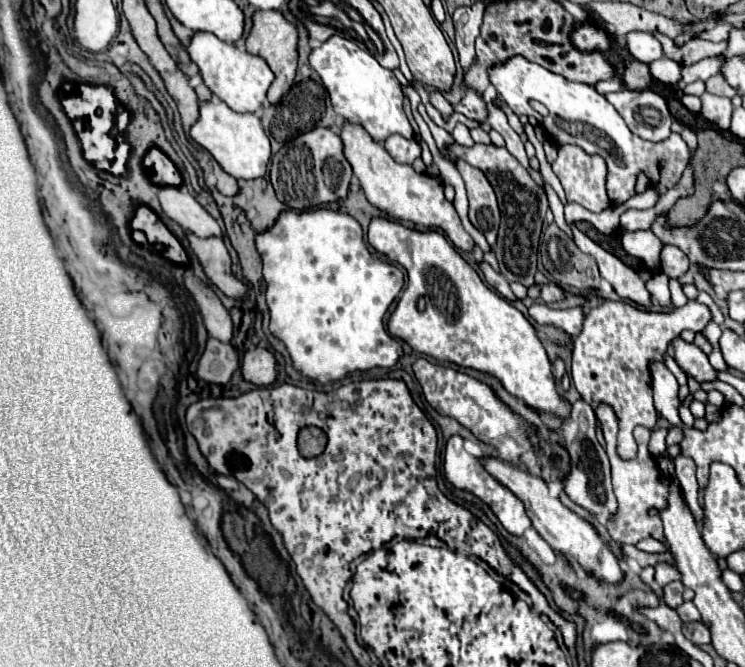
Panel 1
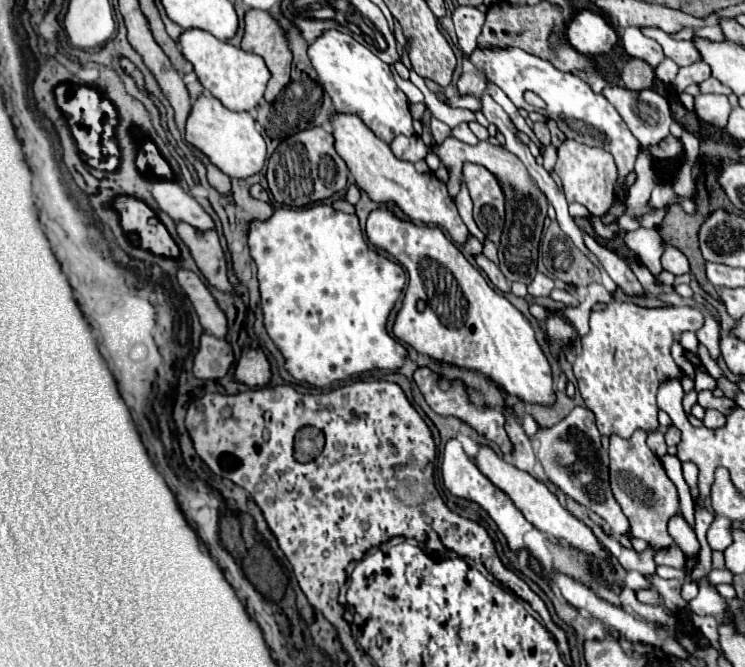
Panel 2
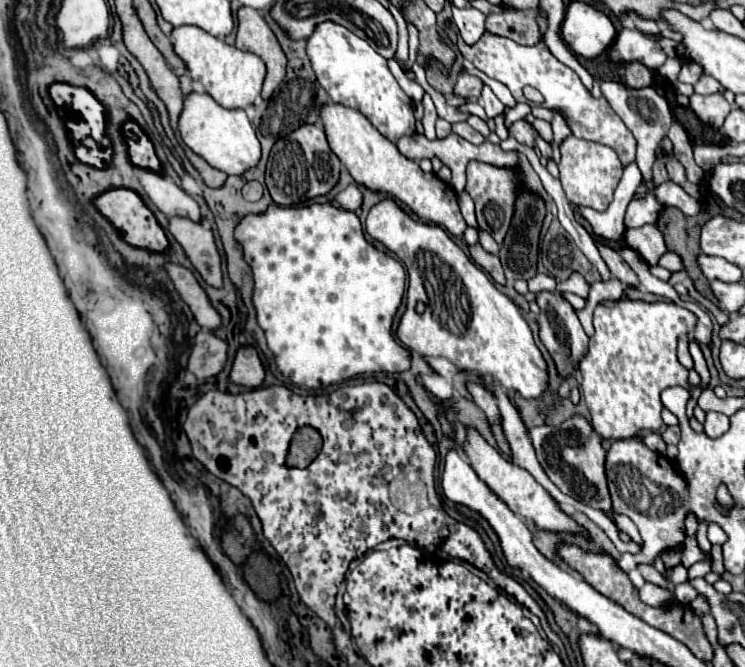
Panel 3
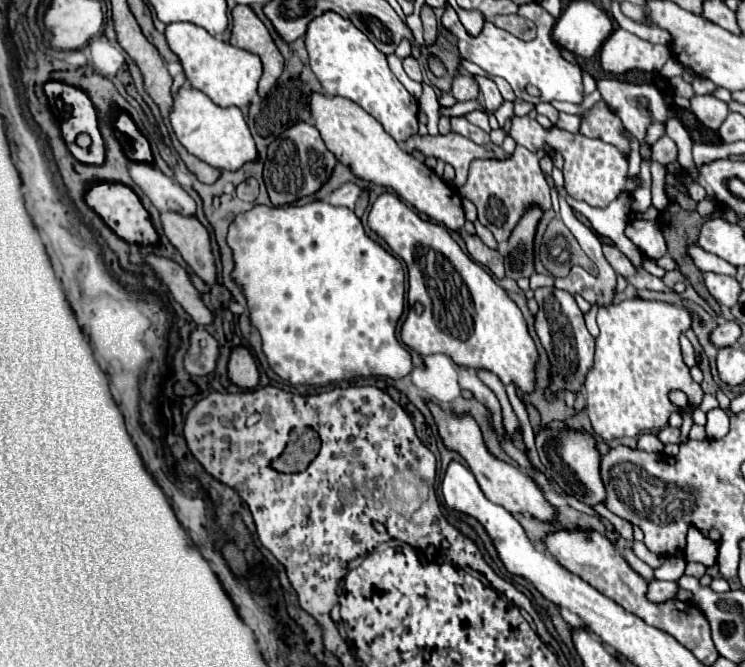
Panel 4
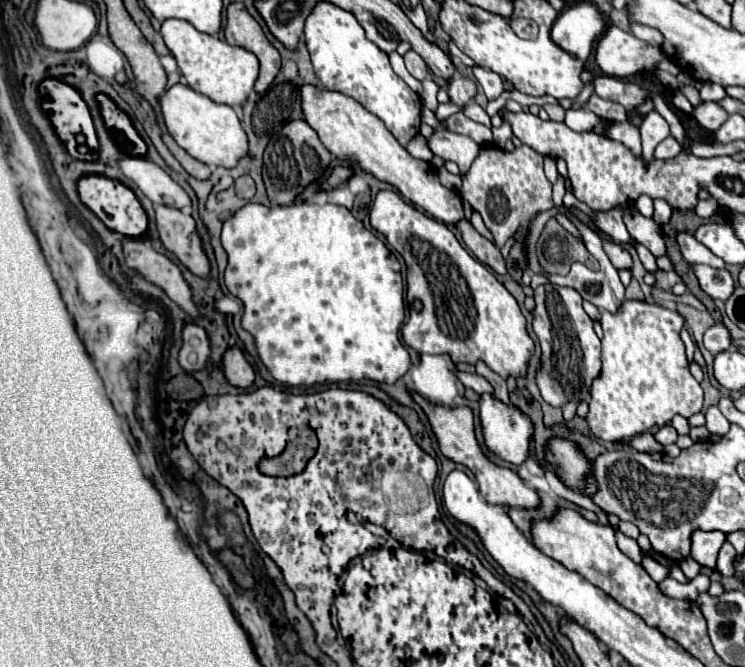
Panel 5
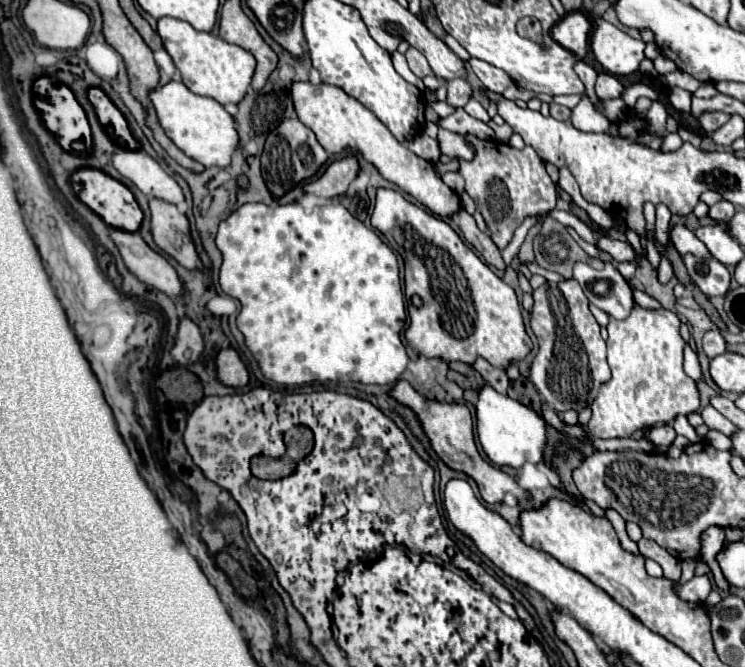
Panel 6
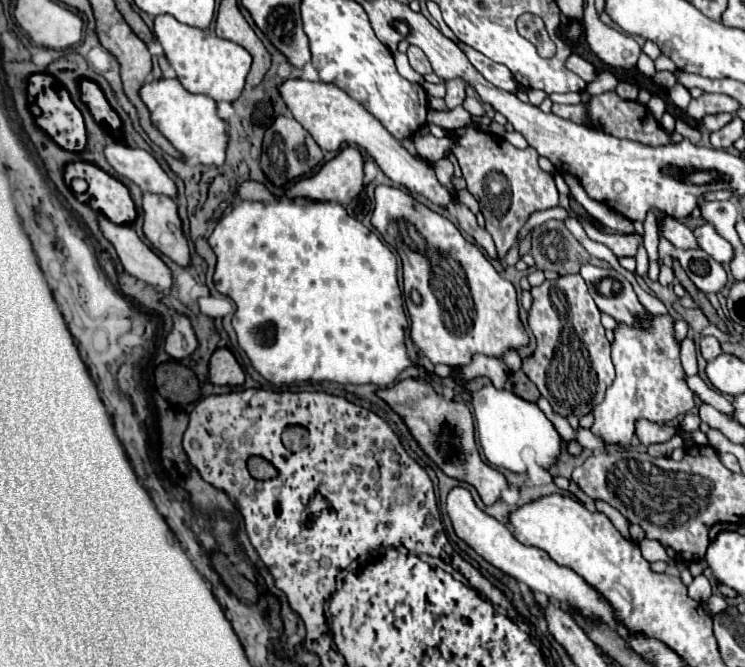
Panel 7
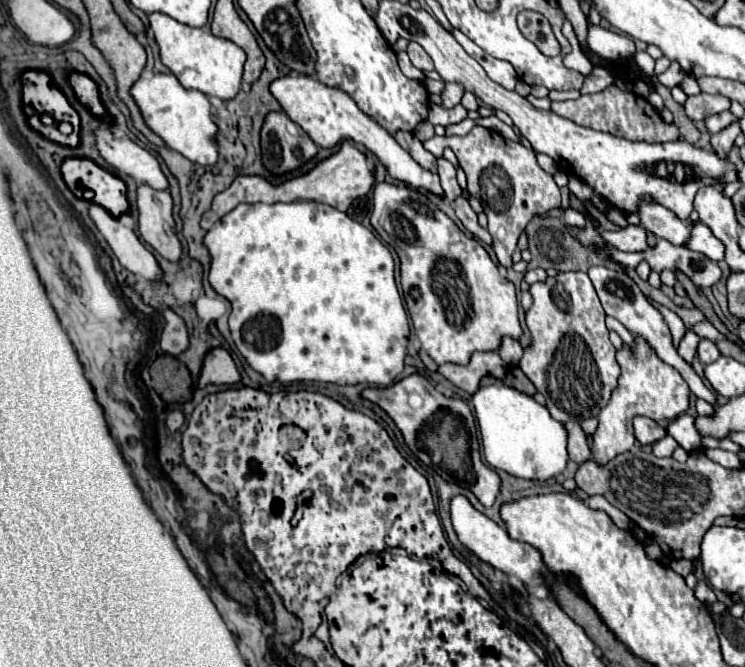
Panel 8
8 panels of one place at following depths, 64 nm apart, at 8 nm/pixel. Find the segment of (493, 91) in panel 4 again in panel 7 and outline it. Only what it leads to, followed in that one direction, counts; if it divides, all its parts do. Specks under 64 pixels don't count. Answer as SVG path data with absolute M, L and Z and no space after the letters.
M460 44L460 48L464 50L464 54L468 56L470 64L496 88L500 90L514 90L516 88L516 82L514 82L514 76L512 72L508 72L508 68L504 68L502 64L496 64L492 60L488 60L486 56L480 56L480 52L472 52L472 48L468 48L466 44Z

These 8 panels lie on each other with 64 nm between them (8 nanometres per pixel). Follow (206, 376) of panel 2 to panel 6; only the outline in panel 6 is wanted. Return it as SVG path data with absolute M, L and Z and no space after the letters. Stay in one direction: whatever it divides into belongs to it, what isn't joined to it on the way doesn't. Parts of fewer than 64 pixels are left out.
M182 318L180 328L178 328L178 338L172 348L172 356L180 366L190 366L200 360L204 352L204 338L200 334L200 328L190 320Z

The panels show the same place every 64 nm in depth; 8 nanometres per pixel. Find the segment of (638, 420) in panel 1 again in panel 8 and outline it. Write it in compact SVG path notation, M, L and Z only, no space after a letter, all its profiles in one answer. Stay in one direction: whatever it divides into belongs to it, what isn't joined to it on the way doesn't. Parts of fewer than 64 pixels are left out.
M634 336L634 346L624 344L620 350L616 350L616 362L622 370L618 386L612 390L608 404L600 408L598 428L592 436L592 454L598 464L606 464L608 460L612 460L612 456L634 448L634 416L648 416L652 420L674 420L682 416L690 406L690 388L680 372L662 362L644 338Z

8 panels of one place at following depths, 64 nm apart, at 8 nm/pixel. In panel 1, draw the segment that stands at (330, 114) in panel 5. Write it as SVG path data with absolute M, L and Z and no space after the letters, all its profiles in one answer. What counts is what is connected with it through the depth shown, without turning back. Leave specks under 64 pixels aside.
M346 122L340 136L344 140L344 154L352 164L354 176L360 180L360 186L372 206L382 210L392 220L406 220L414 222L416 226L438 228L452 240L456 248L460 248L462 252L472 252L474 240L462 228L462 222L452 202L444 198L444 186L438 178L432 178L428 174L418 174L414 172L412 166L398 164L396 160L392 160L392 156L388 156L388 152L384 150L384 146L374 142L368 136L368 132L364 132L364 128L360 128L358 124Z

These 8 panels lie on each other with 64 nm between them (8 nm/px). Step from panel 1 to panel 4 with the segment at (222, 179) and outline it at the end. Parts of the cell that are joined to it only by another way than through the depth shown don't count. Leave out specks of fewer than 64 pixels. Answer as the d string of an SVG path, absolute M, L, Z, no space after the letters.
M186 154L184 160L188 162L186 166L188 166L188 168L198 176L198 180L202 180L204 184L214 184L214 182L220 178L220 174L222 174L218 168L212 168L212 166L208 166L208 164L196 160L196 158L190 156L190 154Z

